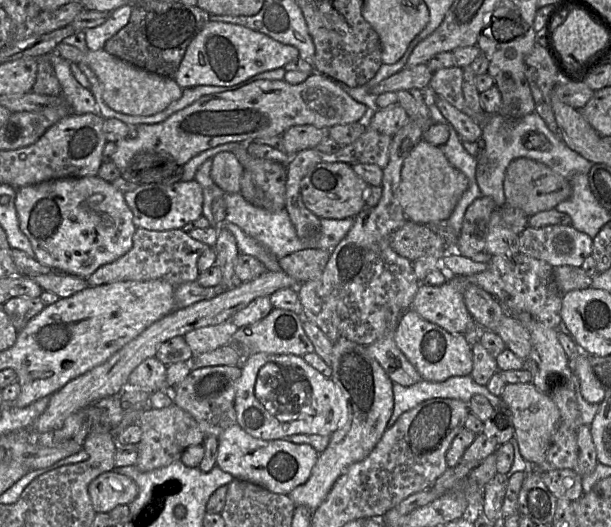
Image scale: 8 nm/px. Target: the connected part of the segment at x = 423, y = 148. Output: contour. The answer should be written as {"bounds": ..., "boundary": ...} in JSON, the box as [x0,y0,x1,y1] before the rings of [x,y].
{"bounds":[400,138,468,225],"boundary":[[[422,138],[403,163],[400,204],[407,220],[422,225],[441,224],[450,217],[468,184],[468,178],[448,161],[442,148]]]}

